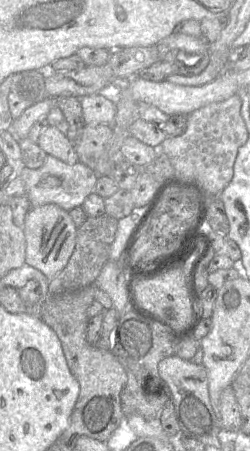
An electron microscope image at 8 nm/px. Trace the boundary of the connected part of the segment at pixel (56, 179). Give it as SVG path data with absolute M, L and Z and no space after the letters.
M47 155L43 165L38 169L30 169L18 166L17 174L23 180L26 187L26 197L32 207L55 204L66 211L82 206L85 199L95 193L98 175L81 162L68 165L65 162Z

